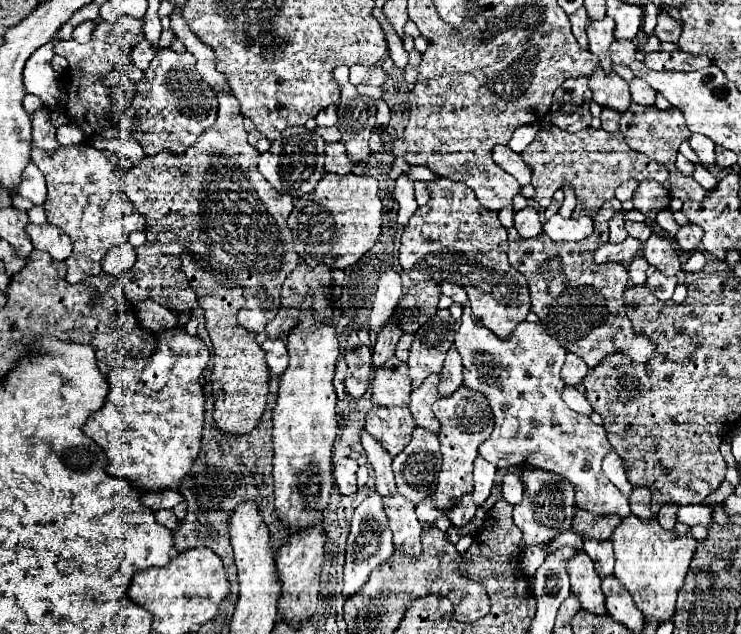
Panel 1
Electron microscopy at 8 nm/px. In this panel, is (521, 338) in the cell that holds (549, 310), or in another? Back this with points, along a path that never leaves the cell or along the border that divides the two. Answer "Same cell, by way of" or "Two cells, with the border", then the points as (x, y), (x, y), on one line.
Two cells, with the border (541, 321), (541, 324), (545, 325), (549, 336), (557, 340), (563, 348), (566, 348), (568, 353)

